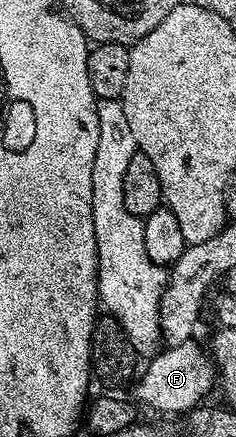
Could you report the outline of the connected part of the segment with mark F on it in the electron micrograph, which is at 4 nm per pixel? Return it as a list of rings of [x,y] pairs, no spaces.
[[[195,340],[183,341],[181,345],[170,345],[161,348],[159,352],[151,358],[152,361],[139,374],[136,385],[135,400],[141,406],[153,409],[156,413],[180,413],[187,414],[188,410],[195,409],[197,405],[205,400],[204,397],[211,389],[214,389],[214,382],[218,374],[214,368],[214,362],[200,345],[196,345]]]

